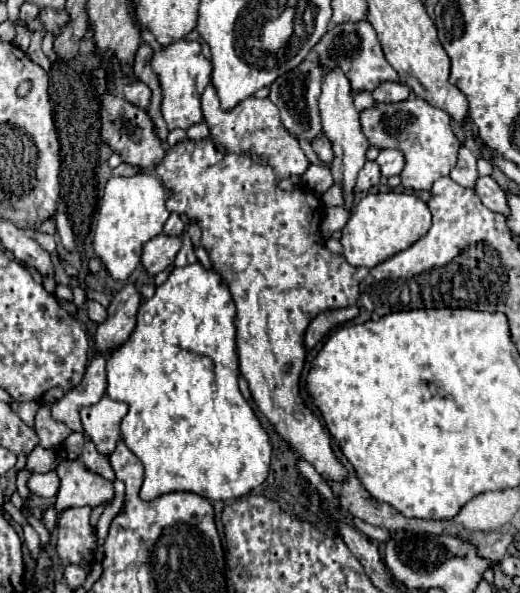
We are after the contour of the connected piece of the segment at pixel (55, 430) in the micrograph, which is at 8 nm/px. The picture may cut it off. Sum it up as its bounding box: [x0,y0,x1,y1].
[34,405,72,451]

